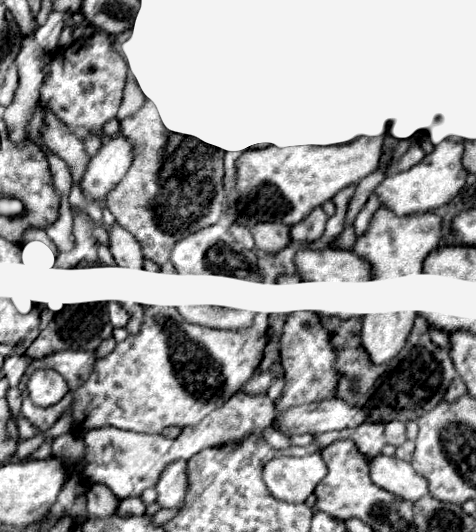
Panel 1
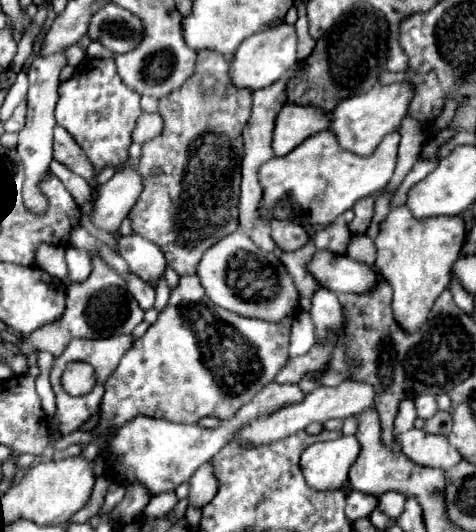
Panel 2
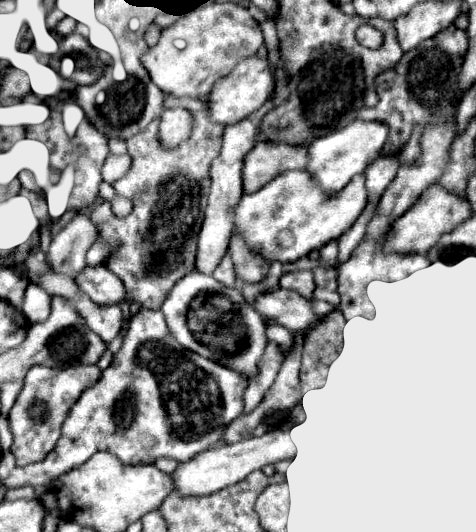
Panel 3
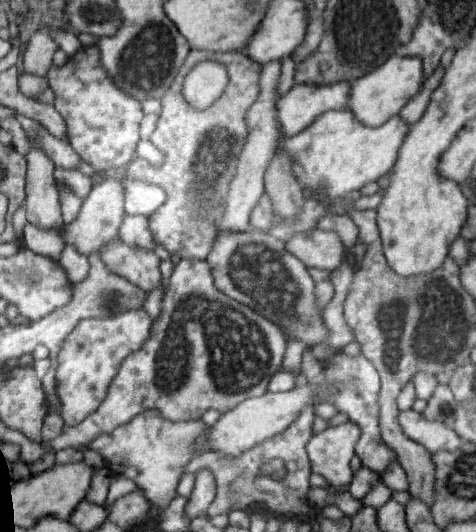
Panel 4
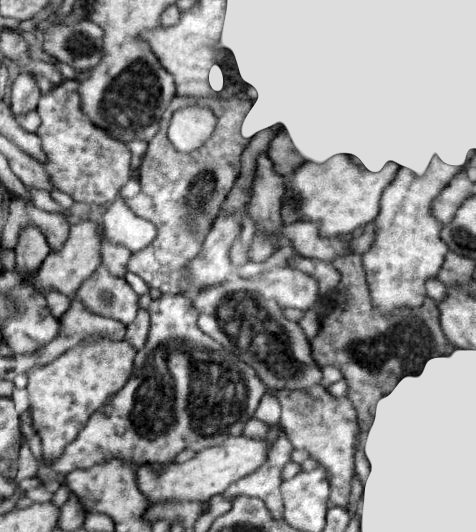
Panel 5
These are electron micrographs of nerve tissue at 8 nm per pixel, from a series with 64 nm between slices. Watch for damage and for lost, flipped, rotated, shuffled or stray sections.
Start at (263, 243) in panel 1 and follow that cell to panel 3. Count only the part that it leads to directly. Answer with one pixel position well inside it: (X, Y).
(250, 267)

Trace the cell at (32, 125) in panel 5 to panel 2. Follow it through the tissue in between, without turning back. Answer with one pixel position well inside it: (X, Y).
(18, 94)

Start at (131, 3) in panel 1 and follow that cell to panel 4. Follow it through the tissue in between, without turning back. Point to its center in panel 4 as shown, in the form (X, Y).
(94, 12)

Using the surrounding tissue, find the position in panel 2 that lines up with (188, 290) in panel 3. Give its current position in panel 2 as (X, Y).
(226, 252)

